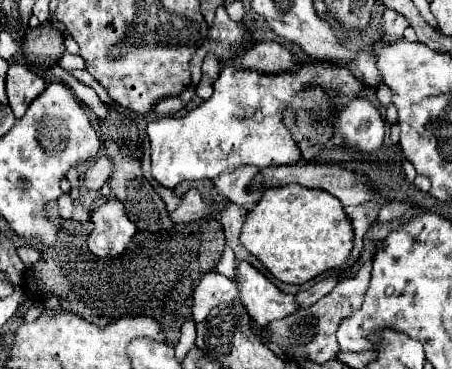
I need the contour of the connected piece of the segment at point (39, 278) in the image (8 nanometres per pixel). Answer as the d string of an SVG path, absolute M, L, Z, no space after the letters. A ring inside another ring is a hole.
M57 201L49 203L45 207L47 219L57 227L57 241L53 247L37 247L43 251L43 257L37 261L37 265L25 269L23 275L23 289L39 297L43 291L53 291L61 297L61 307L67 311L75 311L83 319L95 323L95 325L107 325L111 319L125 317L125 315L149 315L157 319L163 325L165 337L169 343L177 343L181 325L191 319L191 297L193 289L199 283L199 279L209 273L221 259L223 247L225 247L225 235L223 227L217 219L209 217L203 221L193 223L179 223L173 225L169 231L159 233L147 233L139 231L133 241L133 249L127 249L125 255L117 259L97 259L87 246L85 231L91 232L83 223L73 219L63 219L57 211Z

